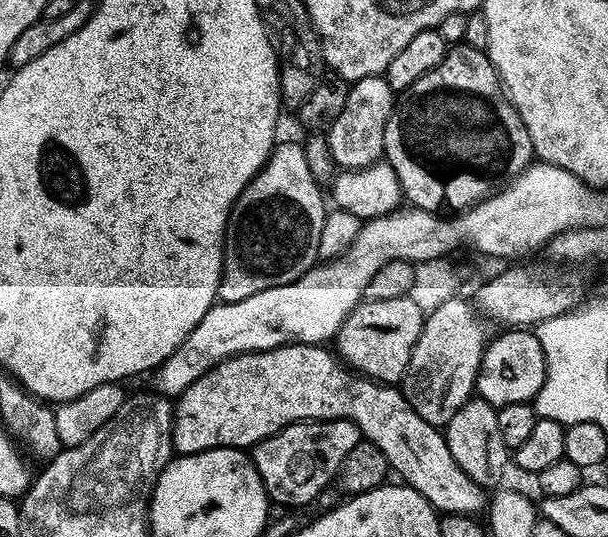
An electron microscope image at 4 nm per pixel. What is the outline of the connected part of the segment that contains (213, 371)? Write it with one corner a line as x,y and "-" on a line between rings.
290,344
290,345
281,345
279,349
269,349
268,351
264,351
263,353
238,353
234,357
229,357
227,361
220,362
219,365
214,365
210,369
207,369
204,375
200,375
200,379
196,379
196,383
192,383
189,385
185,391
177,398
176,404
174,405
174,452
175,454
186,456
192,453
202,453
204,450
212,450
212,449
220,449
220,448
227,448
227,449
236,449
239,451
246,451
249,450
252,446
258,444
261,441
266,440
267,438
271,437
273,433
278,433
281,429
285,429
287,425
293,425
299,421
335,421
335,420
347,420
352,422
362,433
362,436
365,440
370,441
372,443
376,443
376,447
380,449
380,451
384,452
385,458
388,459
389,465
391,470
396,474
398,473
401,477
399,477
405,484
409,485
413,492
421,494
421,496
425,499
426,503
436,511
440,512
444,515
474,515
477,514
476,511
482,510
485,508
486,505
486,494
484,495
483,492
485,490
475,484
474,481
471,480
466,473
462,472
459,465
456,464
455,460
452,459
452,453
448,449
447,441
445,434
436,426
433,422
421,413
418,413
414,408
411,407
411,404
408,403
406,396
403,395
402,391
393,385
385,385
382,382
375,382
370,378
363,377
361,374
355,373
352,369
348,368
331,350
330,352
326,351
323,346
319,345
308,345
308,344

